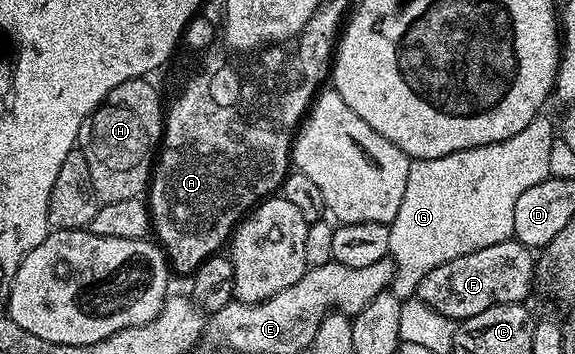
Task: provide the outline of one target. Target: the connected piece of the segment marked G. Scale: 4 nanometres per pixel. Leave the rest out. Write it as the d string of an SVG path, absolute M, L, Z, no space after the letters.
M536 115L527 129L515 133L515 137L507 141L463 149L447 157L410 162L407 189L403 193L399 213L395 213L392 223L388 224L389 255L396 266L396 275L391 284L395 298L402 301L414 298L419 281L423 281L423 277L431 273L435 265L443 265L443 261L455 261L455 257L463 257L467 253L487 249L487 245L499 245L499 241L513 238L515 201L519 201L519 193L550 178L549 166L555 136L553 123L547 115Z

